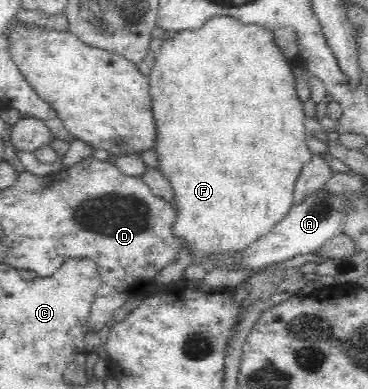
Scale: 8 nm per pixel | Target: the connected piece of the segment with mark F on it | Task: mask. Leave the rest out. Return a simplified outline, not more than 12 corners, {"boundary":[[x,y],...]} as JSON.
{"boundary":[[210,17],[148,74],[195,264],[294,205],[314,152],[272,27]]}

